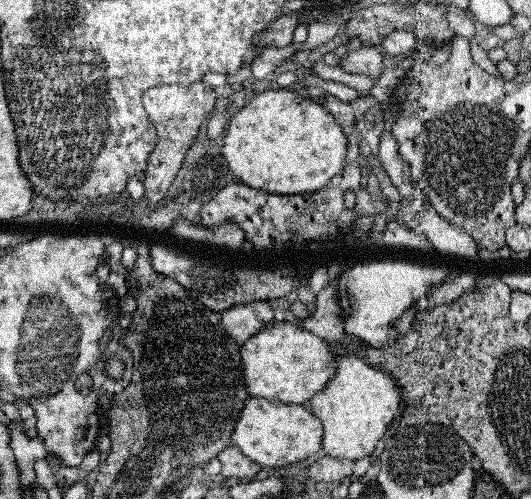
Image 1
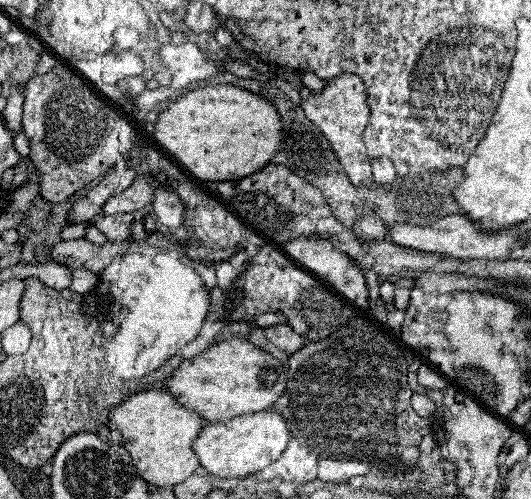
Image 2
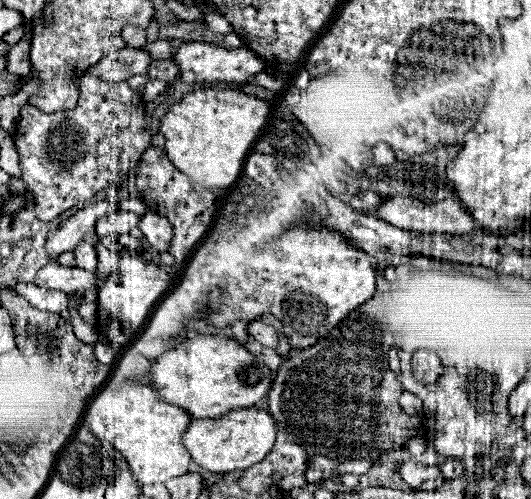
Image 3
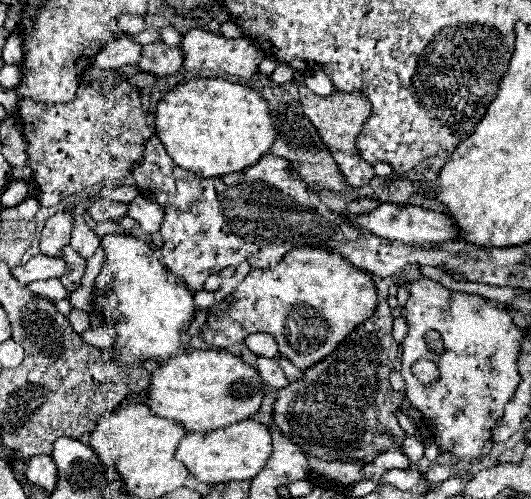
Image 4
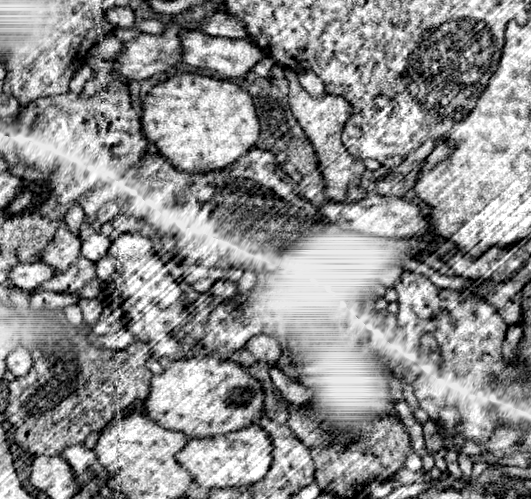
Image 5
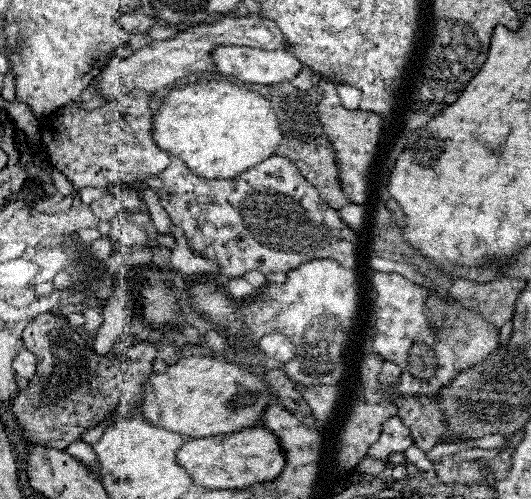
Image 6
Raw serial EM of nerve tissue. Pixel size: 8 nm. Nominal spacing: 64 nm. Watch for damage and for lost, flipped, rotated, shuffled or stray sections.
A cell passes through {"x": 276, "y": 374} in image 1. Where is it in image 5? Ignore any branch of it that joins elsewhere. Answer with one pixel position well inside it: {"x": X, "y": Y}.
{"x": 204, "y": 397}

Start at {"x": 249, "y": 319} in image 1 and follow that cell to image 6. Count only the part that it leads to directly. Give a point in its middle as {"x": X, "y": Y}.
{"x": 276, "y": 346}

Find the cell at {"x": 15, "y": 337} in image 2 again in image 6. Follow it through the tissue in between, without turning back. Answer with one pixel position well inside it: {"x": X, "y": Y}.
{"x": 25, "y": 365}

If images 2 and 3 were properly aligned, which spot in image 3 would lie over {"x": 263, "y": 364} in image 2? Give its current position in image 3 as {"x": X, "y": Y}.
{"x": 253, "y": 362}

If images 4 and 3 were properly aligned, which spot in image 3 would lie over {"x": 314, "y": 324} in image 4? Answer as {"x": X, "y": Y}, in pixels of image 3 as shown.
{"x": 312, "y": 313}

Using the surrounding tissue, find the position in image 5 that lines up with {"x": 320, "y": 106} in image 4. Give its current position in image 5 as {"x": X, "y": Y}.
{"x": 312, "y": 102}

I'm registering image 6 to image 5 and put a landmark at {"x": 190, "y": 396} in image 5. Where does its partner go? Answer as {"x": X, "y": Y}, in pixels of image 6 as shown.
{"x": 199, "y": 395}

